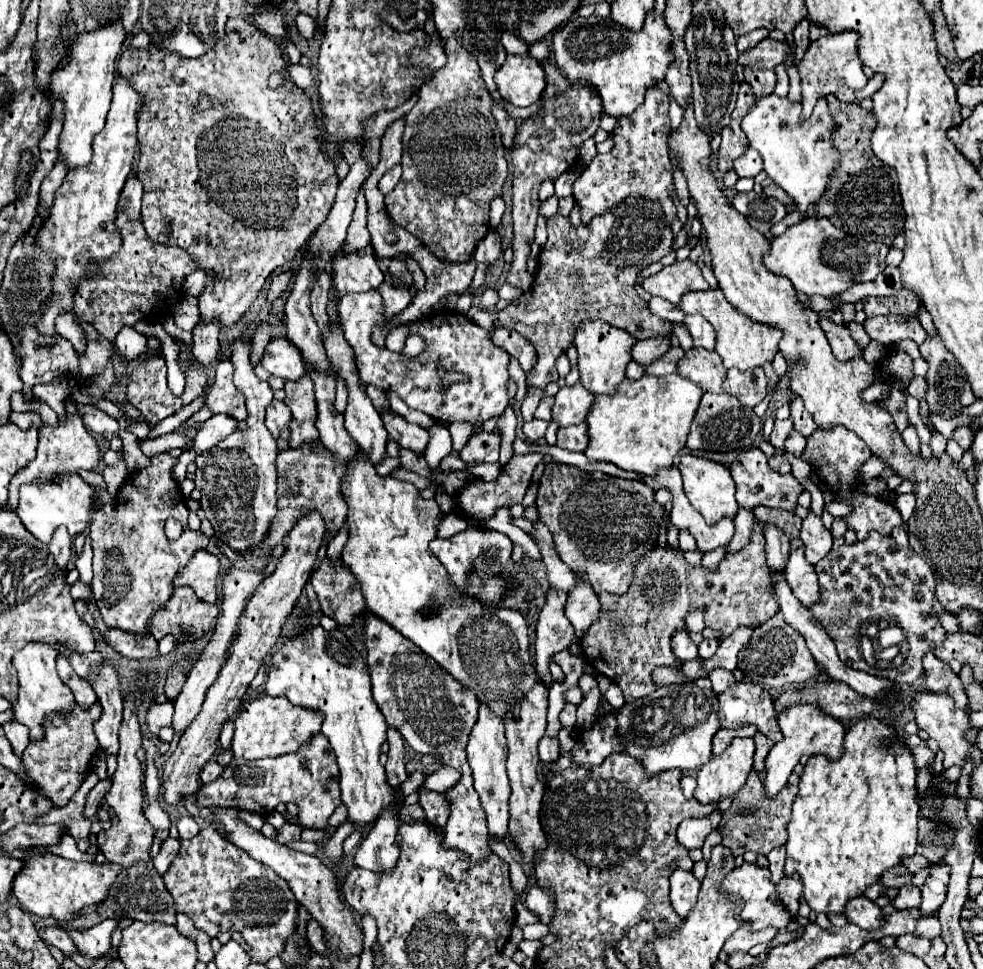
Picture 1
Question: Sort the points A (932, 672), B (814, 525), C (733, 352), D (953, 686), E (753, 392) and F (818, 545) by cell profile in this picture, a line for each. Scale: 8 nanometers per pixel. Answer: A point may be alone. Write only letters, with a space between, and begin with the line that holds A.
A D
B F
C
E

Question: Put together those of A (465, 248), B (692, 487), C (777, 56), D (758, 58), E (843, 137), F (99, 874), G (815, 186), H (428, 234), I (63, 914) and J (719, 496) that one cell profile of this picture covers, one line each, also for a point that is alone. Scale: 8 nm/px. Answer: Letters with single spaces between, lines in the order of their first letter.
A H
B J
C D
E
F I
G

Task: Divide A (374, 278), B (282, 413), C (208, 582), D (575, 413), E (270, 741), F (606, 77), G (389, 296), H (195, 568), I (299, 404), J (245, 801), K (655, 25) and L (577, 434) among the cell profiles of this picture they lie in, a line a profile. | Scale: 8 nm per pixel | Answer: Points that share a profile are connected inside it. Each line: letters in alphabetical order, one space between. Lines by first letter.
A
B
C H
D
E
F K
G
I
J
L

